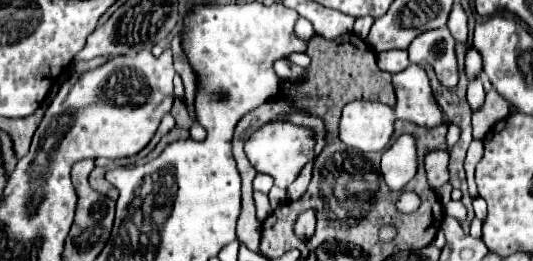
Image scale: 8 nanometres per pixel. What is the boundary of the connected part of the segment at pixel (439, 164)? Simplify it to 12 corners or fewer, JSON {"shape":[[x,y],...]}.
{"shape":[[449,153],[425,155],[427,181],[437,191],[449,181]]}

